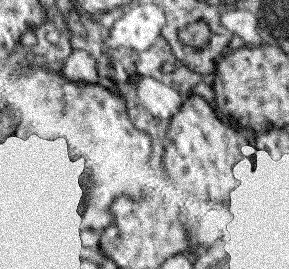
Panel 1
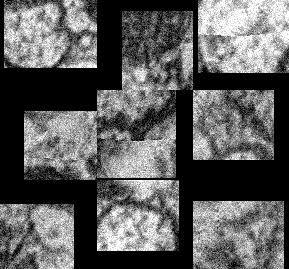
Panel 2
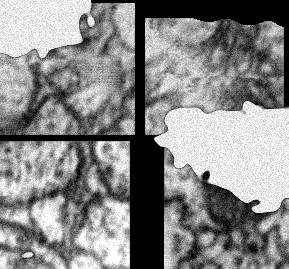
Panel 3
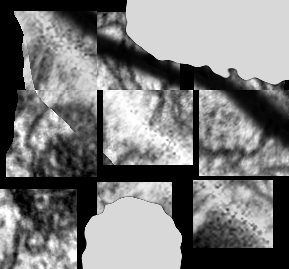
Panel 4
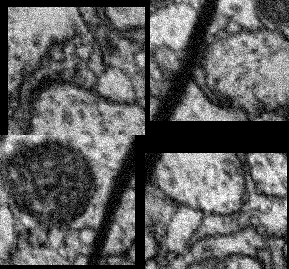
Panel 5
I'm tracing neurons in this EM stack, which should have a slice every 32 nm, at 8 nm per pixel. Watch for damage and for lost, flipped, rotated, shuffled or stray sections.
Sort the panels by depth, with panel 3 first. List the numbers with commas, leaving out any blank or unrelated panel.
3, 1, 5, 2, 4

